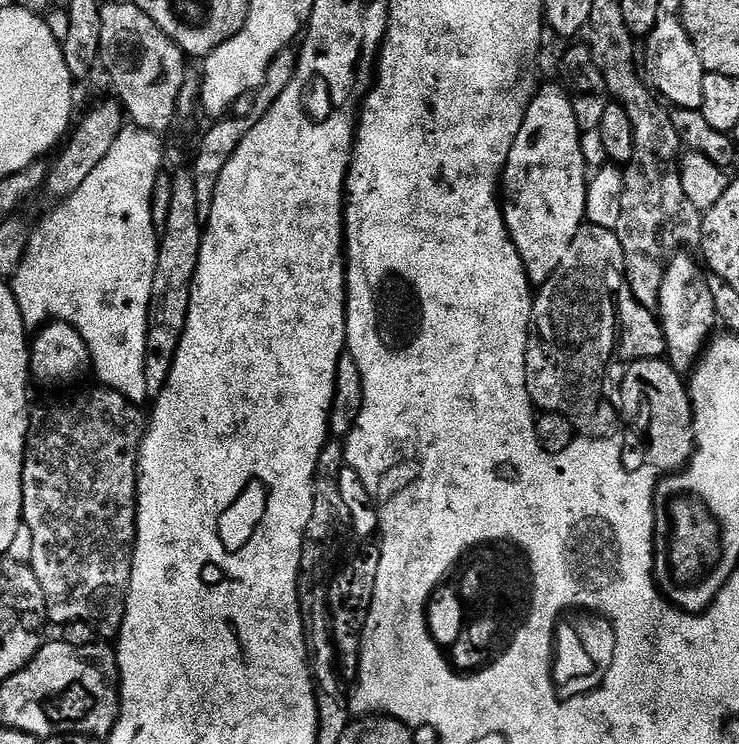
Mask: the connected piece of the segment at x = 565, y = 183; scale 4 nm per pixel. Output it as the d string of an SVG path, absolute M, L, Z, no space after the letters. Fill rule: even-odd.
M544 84L540 93L537 96L535 93L529 99L522 130L518 130L518 138L514 138L514 146L508 155L502 177L504 221L524 263L524 272L529 281L536 286L546 283L550 274L554 274L554 270L562 266L562 258L566 258L570 242L586 220L584 211L589 178L582 154L582 133L574 118L572 96L565 92L556 84Z

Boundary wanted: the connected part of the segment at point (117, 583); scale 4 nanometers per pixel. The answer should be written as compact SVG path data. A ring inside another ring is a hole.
M95 386L96 388L88 388L85 392L76 392L73 396L68 396L65 400L56 400L53 404L44 404L41 408L33 407L28 418L28 447L24 450L24 485L22 486L22 494L24 495L24 518L23 527L30 530L30 534L34 538L34 550L32 551L32 559L30 561L34 574L38 578L38 586L42 586L42 594L44 595L44 605L48 611L47 619L52 620L57 626L63 626L70 622L86 622L93 630L96 631L97 637L108 638L104 636L119 637L120 627L128 614L128 591L130 590L130 582L134 579L134 565L132 563L132 551L136 545L136 477L140 471L140 444L144 441L144 430L146 427L146 416L140 413L141 409L137 405L120 392L115 392L113 388L103 386Z

